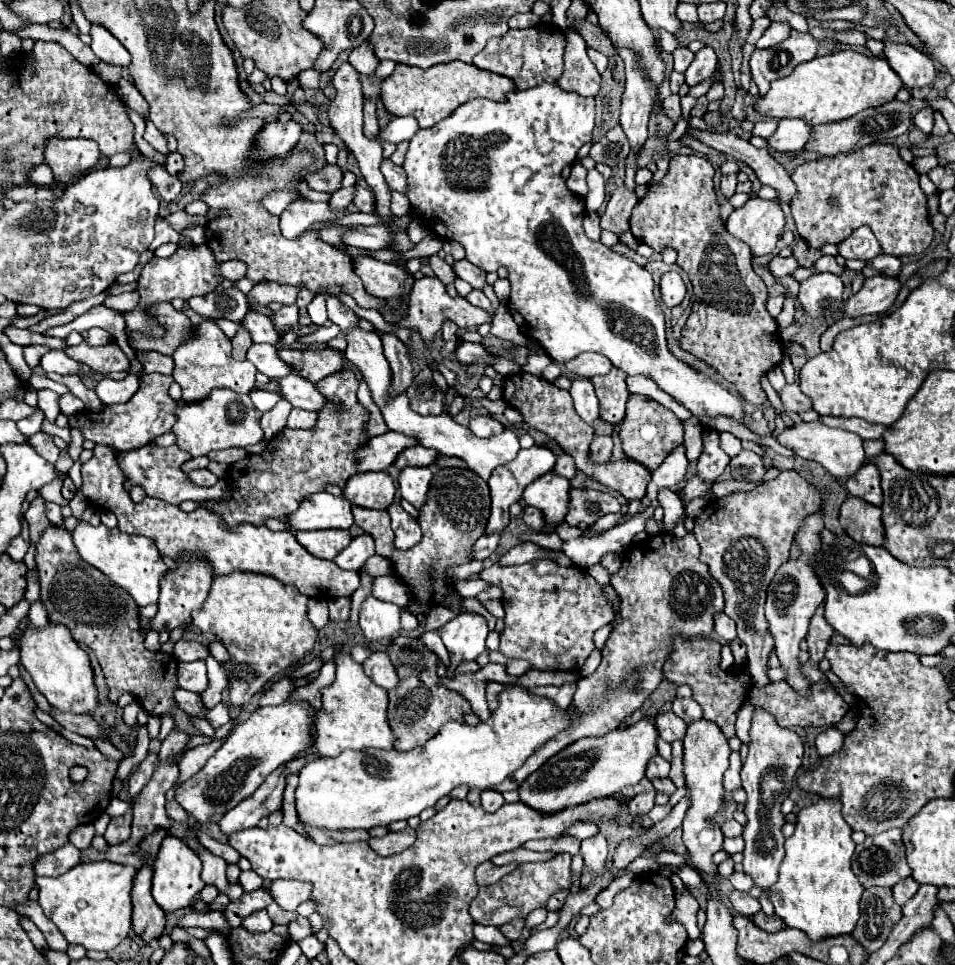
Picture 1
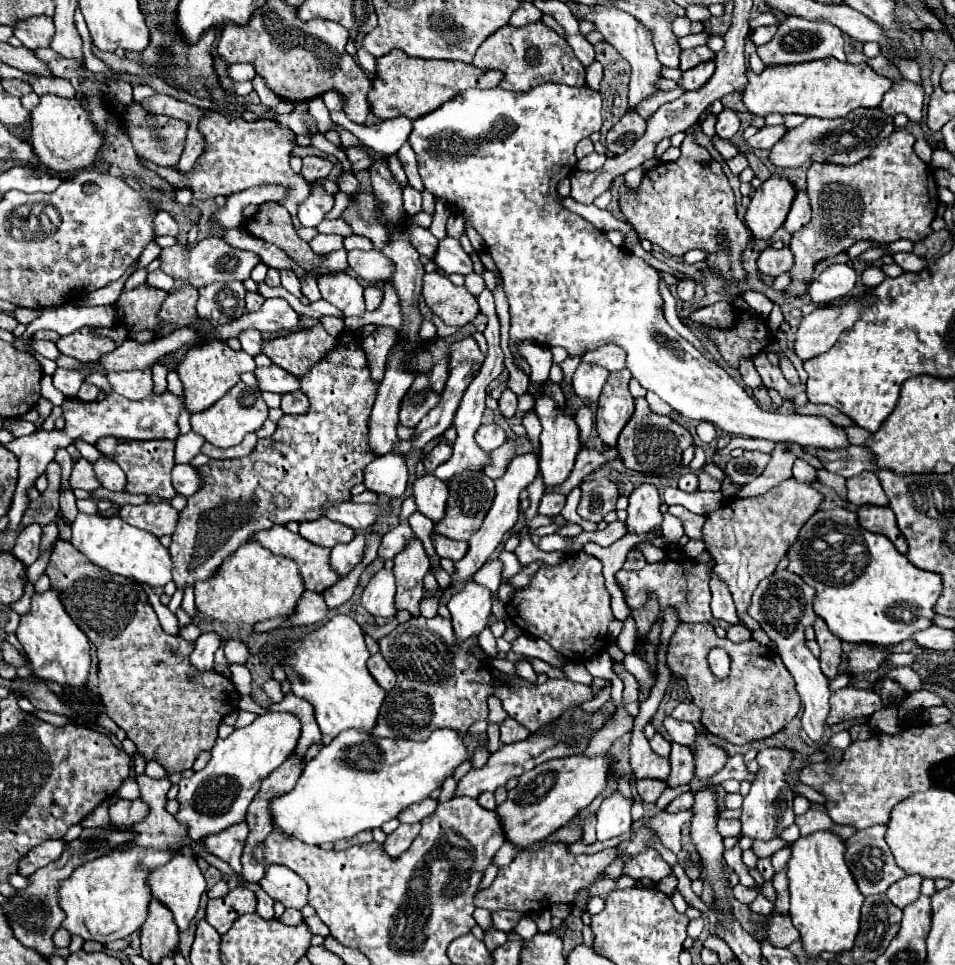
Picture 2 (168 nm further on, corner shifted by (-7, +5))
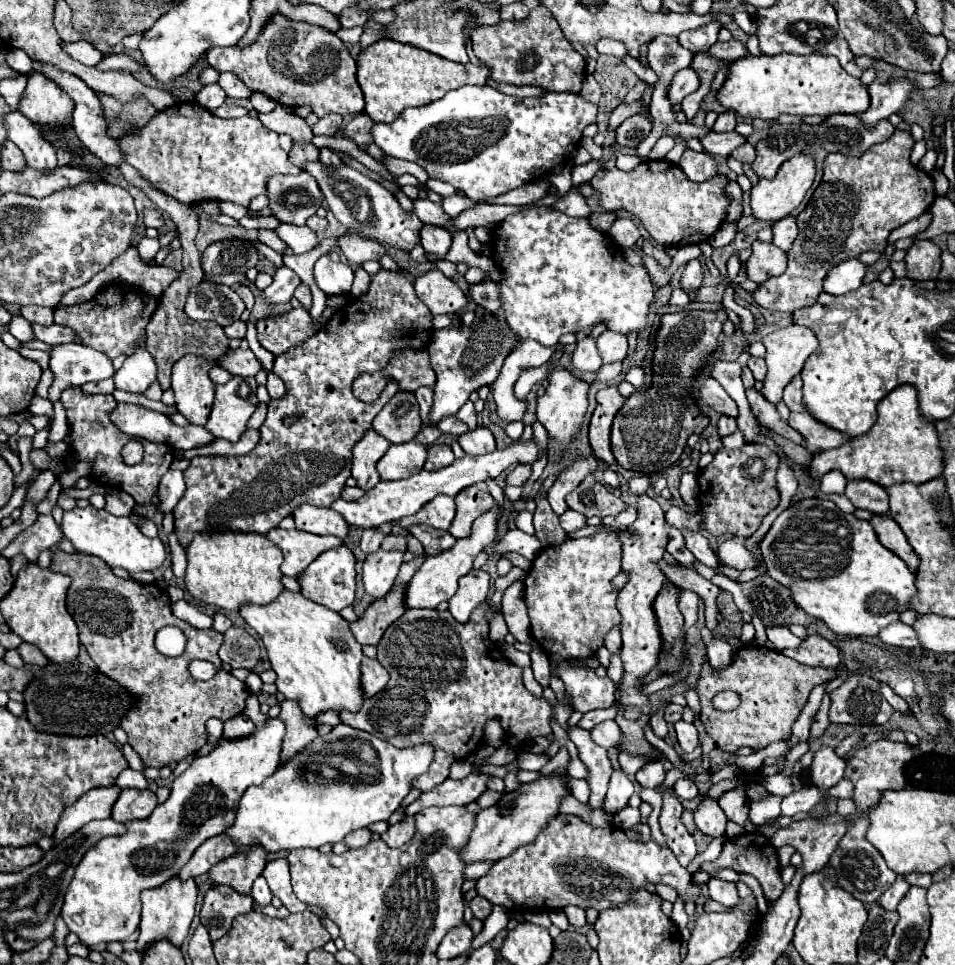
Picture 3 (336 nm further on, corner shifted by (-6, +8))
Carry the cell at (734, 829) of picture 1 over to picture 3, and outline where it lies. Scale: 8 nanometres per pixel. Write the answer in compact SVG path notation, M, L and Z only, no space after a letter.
M705 796L703 802L695 810L695 824L703 834L709 834L715 838L725 832L727 816L723 814L723 810L719 808L719 804L713 798Z

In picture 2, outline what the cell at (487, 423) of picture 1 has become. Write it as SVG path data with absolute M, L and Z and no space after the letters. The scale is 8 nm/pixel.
M496 423L492 425L480 425L476 431L476 443L482 447L482 451L492 451L500 447L506 441L506 433Z

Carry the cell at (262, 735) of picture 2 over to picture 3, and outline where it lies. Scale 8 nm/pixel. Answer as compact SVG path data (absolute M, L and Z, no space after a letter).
M273 718L267 720L267 726L259 728L255 736L221 740L211 754L195 758L191 766L175 778L169 798L157 804L149 818L129 822L121 836L105 836L85 852L75 868L61 908L61 918L69 930L75 932L83 944L127 940L139 928L141 890L159 888L173 876L179 876L193 852L209 840L209 836L221 834L235 820L243 792L253 784L261 784L279 766L283 736L283 722Z

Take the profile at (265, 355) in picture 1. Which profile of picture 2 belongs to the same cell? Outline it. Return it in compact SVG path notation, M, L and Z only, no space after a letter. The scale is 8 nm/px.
M244 331L238 339L240 339L240 343L242 343L242 349L244 349L248 355L256 357L256 355L262 353L262 335L260 335L258 331Z

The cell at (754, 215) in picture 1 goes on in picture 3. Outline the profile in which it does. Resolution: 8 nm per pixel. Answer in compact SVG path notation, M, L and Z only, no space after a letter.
M797 154L789 160L785 160L785 164L781 164L777 176L771 182L759 182L751 188L751 208L753 208L753 216L765 222L777 222L781 218L785 218L787 214L791 214L805 198L805 192L811 188L813 180L815 180L815 158L811 154Z

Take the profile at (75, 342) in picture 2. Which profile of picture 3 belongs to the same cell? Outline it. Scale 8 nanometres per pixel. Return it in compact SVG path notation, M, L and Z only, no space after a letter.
M31 324L33 328L33 336L41 342L47 342L51 346L57 344L65 344L65 342L75 342L75 332L67 326L59 326L59 324L51 324L51 326L41 326L41 324Z

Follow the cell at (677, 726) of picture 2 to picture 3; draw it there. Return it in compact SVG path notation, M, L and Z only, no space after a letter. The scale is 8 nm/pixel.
M679 720L679 722L675 722L675 730L677 730L677 738L679 738L679 744L681 744L683 752L687 752L687 754L693 752L697 748L697 744L699 744L695 726Z

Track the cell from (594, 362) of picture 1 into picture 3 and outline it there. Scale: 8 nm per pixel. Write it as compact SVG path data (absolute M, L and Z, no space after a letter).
M605 330L597 338L597 348L599 348L599 354L601 354L605 364L617 362L617 360L623 360L627 356L627 338L619 332Z

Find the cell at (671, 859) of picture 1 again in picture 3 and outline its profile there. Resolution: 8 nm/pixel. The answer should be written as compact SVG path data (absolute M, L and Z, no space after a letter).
M753 830L753 832L743 832L741 836L733 838L733 840L727 840L723 844L723 850L719 854L717 860L713 862L704 862L701 865L701 870L709 872L709 874L715 874L717 870L723 870L723 868L733 868L735 872L745 872L745 874L751 874L759 880L761 888L765 890L767 894L767 900L773 902L777 900L777 896L781 896L783 892L783 882L781 882L781 870L779 870L779 858L777 858L777 850L775 846L771 844L771 840L761 834L759 830Z

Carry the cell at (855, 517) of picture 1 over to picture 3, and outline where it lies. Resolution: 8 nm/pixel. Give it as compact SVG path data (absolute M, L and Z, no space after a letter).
M873 516L871 518L871 526L879 538L879 542L889 548L893 554L897 554L911 572L917 572L917 564L919 564L919 556L913 552L913 548L909 546L905 534L901 532L899 524L895 520L891 520L889 516Z

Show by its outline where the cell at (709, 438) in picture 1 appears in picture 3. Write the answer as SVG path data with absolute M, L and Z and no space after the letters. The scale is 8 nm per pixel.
M721 416L717 426L719 426L719 436L727 436L727 434L733 434L737 430L737 420L733 420L729 416Z

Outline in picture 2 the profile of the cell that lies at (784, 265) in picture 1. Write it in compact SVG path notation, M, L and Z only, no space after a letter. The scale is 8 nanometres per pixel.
M768 247L758 257L760 273L772 275L772 277L778 277L778 275L790 271L792 265L794 265L794 255L792 255L792 251L788 247L782 247L782 249Z

